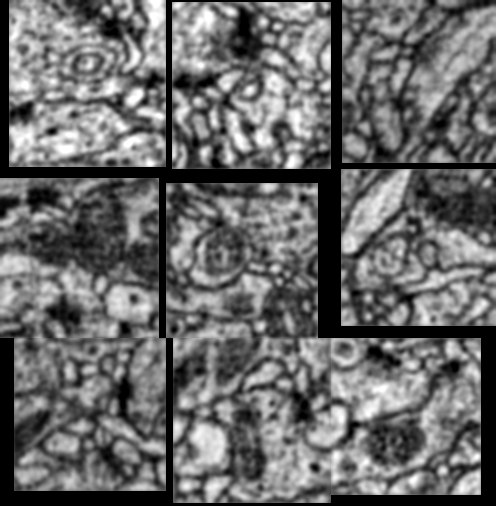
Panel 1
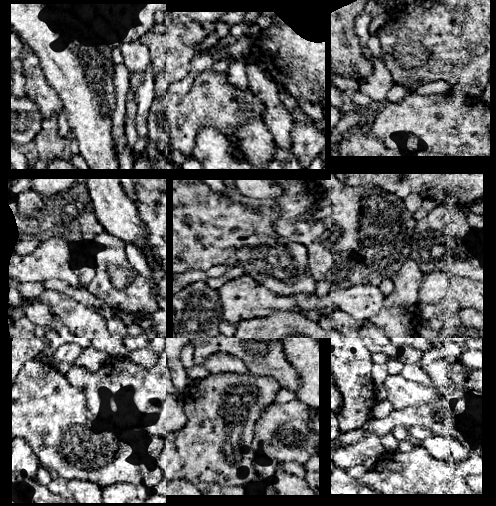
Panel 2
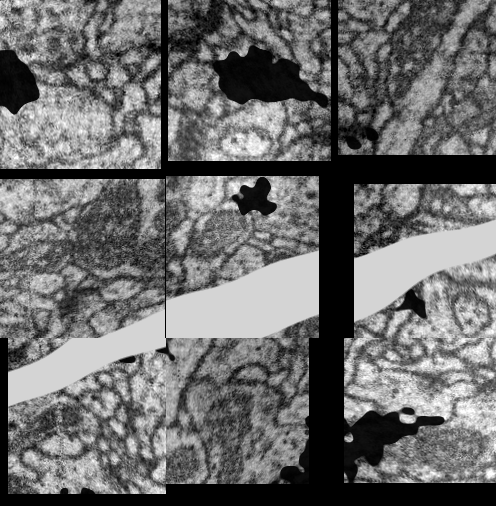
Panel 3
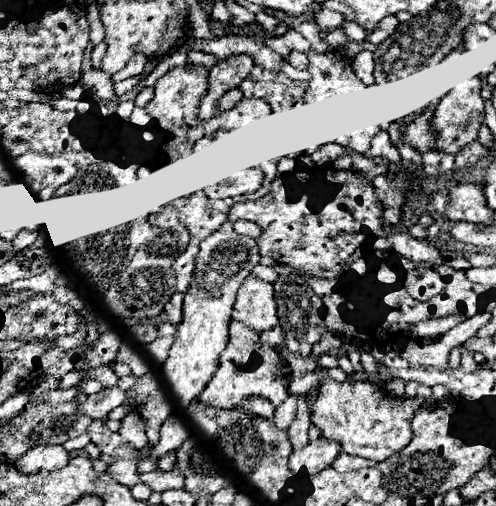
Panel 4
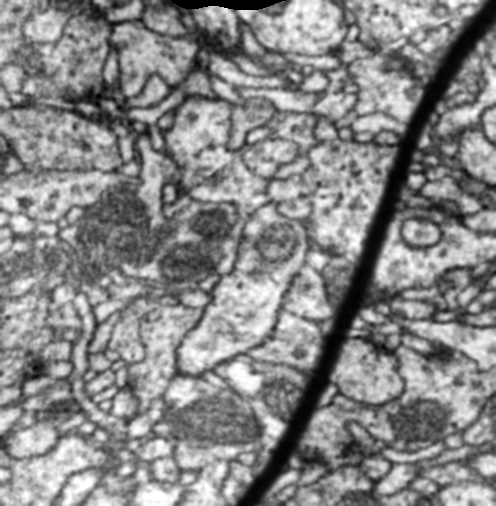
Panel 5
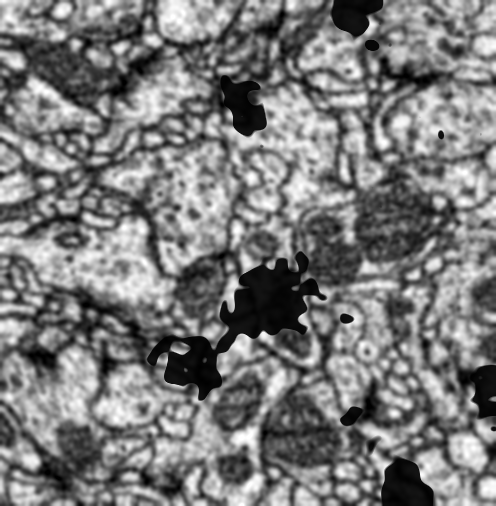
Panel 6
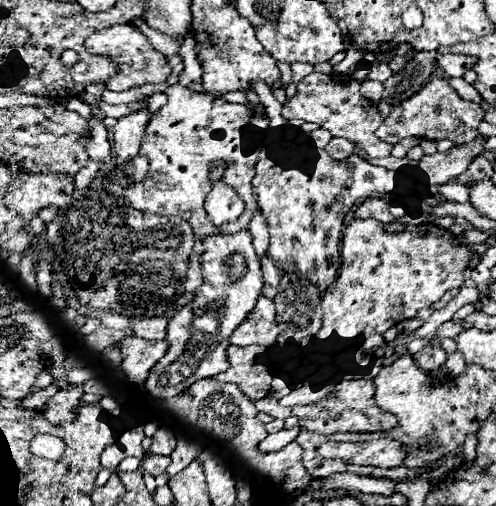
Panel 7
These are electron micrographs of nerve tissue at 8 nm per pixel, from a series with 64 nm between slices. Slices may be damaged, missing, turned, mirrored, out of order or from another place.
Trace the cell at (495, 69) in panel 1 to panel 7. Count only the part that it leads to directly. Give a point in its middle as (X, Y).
(436, 113)

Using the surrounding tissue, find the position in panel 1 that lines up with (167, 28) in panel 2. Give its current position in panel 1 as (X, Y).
(321, 29)

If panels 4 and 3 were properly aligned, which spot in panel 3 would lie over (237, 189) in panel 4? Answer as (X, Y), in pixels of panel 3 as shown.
(247, 147)

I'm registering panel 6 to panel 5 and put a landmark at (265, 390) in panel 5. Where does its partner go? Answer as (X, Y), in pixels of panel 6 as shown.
(260, 400)

